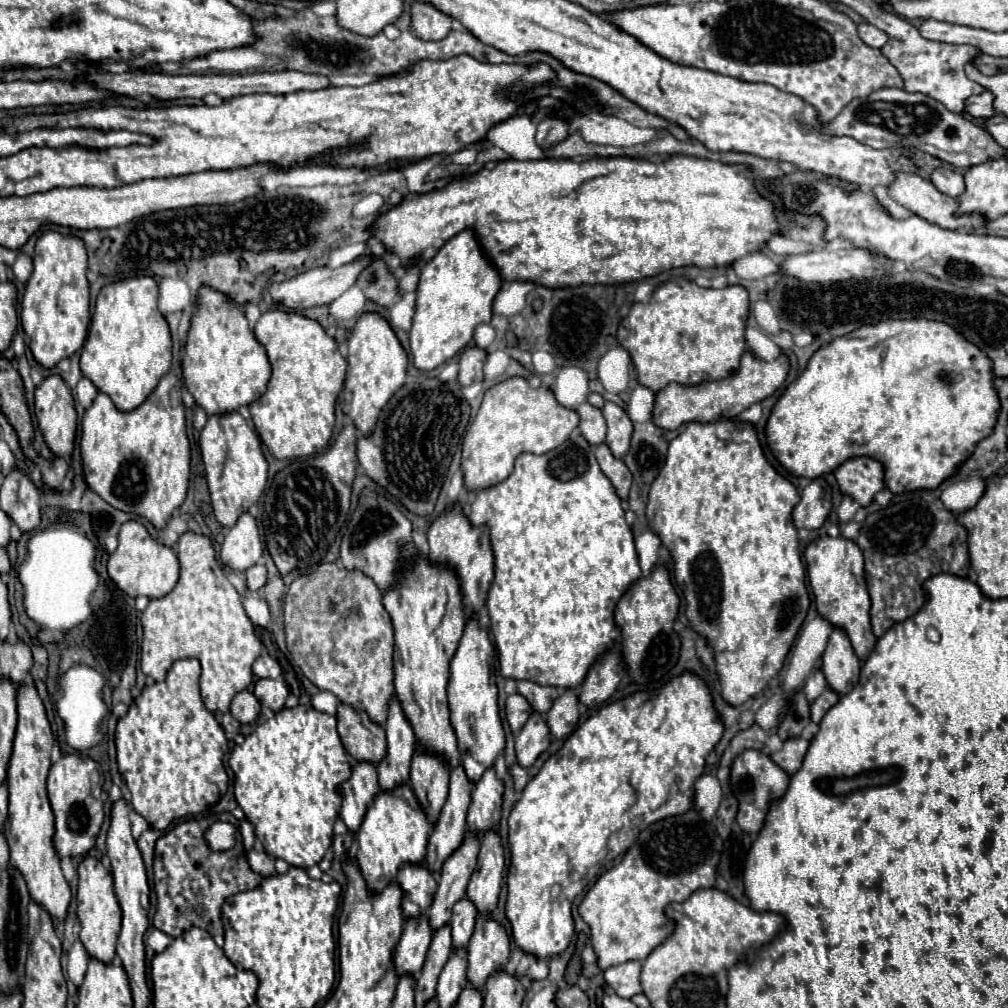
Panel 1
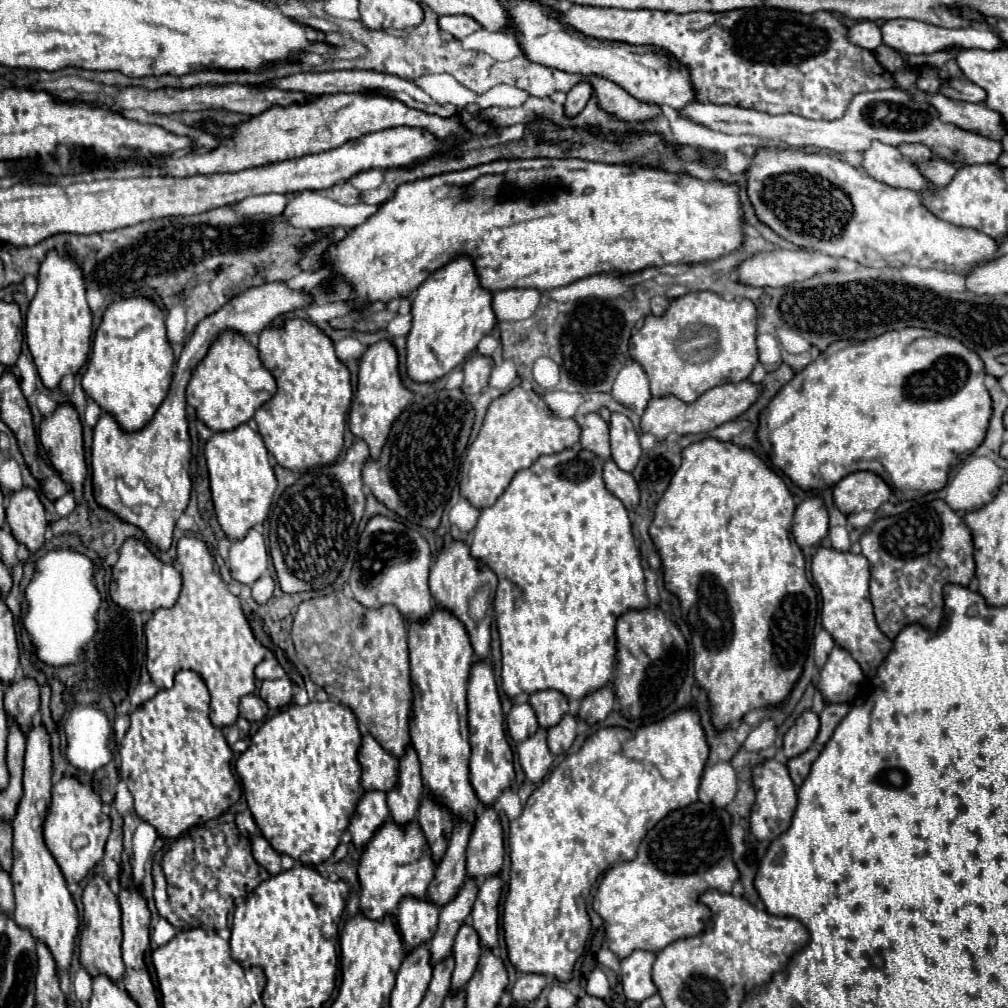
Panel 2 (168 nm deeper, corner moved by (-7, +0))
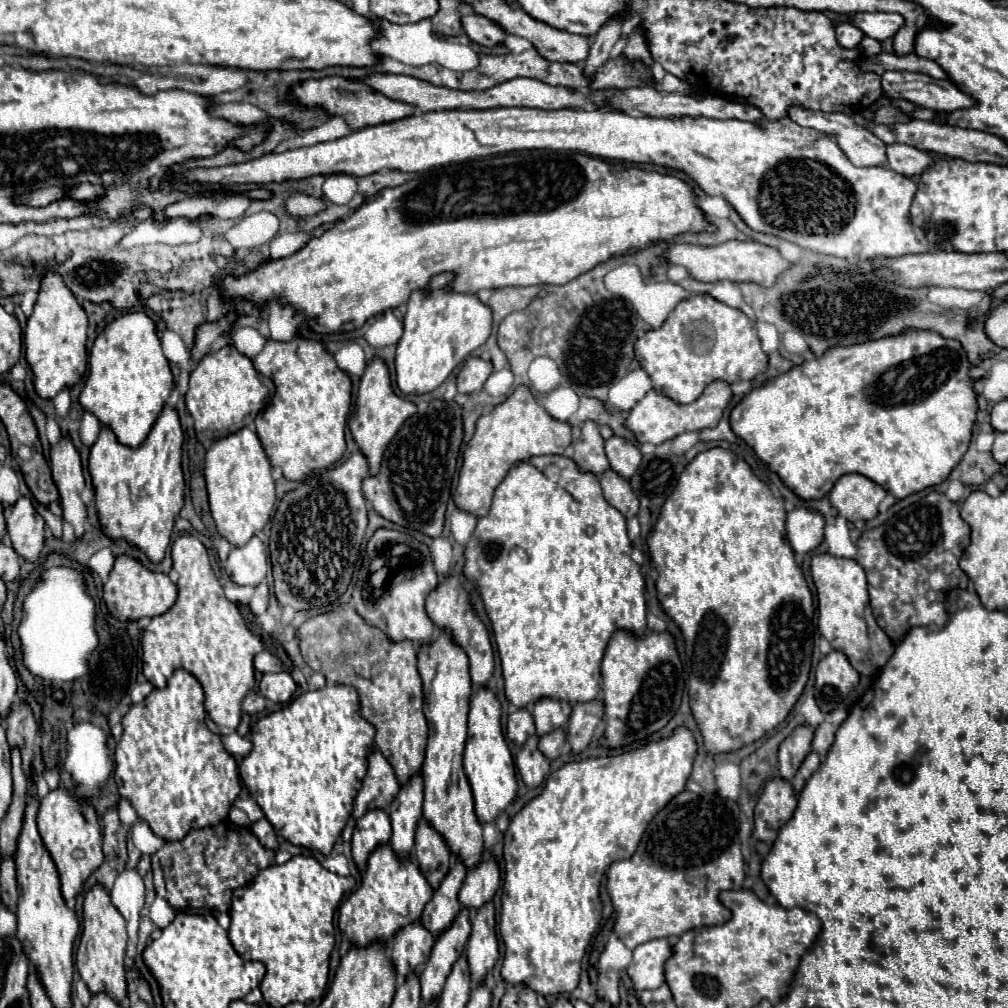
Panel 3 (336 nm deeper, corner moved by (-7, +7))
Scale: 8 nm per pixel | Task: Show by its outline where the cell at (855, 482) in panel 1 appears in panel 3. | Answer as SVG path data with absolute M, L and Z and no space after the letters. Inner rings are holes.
M858 473L842 475L828 495L832 507L836 507L838 513L850 523L858 519L868 521L876 517L878 505L884 497L886 491L878 483Z

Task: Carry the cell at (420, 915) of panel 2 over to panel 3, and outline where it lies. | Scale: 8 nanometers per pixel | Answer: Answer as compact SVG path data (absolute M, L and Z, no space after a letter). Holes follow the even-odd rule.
M420 921L404 927L392 941L392 961L396 975L406 979L416 973L422 963L430 959L430 951L434 947L434 935L422 927Z

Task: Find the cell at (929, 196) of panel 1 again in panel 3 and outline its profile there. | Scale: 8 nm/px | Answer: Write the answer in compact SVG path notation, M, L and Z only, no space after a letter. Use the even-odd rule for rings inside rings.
M792 105L788 109L788 117L798 123L800 127L810 127L816 129L828 137L832 137L836 141L836 145L844 151L844 155L858 167L872 167L872 165L886 165L884 163L884 143L880 143L880 139L876 139L870 131L864 131L862 125L854 123L852 115L844 115L844 113L824 113L824 111L812 111L806 109L802 105Z

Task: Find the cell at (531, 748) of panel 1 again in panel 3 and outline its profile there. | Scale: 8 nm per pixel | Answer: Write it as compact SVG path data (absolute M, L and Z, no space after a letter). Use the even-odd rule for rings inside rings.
M534 735L528 739L528 743L522 747L522 751L516 757L516 767L522 775L522 781L526 787L540 787L544 779L550 773L548 759L538 751L538 737Z

